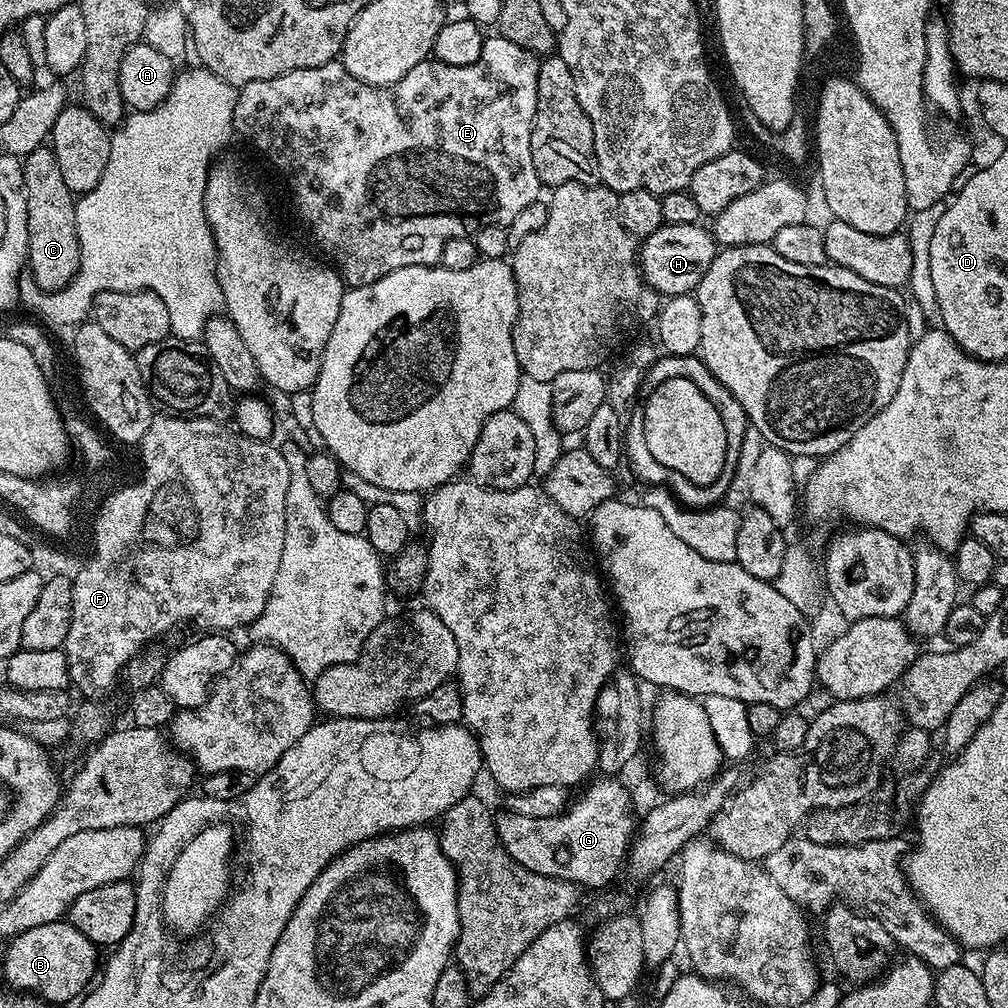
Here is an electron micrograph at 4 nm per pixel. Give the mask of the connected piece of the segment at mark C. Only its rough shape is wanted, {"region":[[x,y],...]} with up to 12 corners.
{"region":[[51,147],[24,162],[27,269],[43,292],[76,277],[74,193]]}

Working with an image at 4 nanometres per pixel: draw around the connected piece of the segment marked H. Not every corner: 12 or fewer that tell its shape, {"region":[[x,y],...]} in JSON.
{"region":[[664,223],[639,245],[644,283],[695,293],[718,245],[703,223]]}

